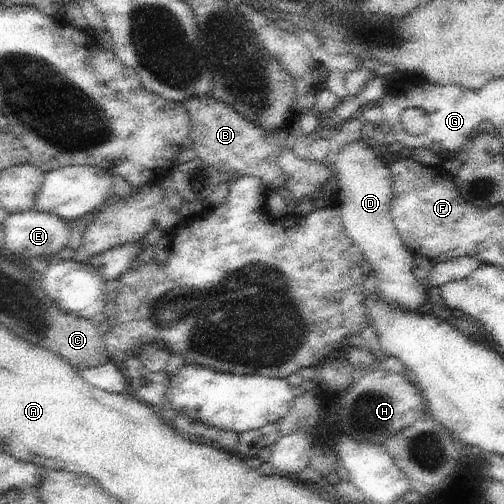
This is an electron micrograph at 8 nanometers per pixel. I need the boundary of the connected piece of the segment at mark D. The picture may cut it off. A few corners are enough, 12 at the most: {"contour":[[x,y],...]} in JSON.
{"contour":[[363,141],[338,154],[334,200],[386,305],[423,309],[391,218],[393,175]]}

